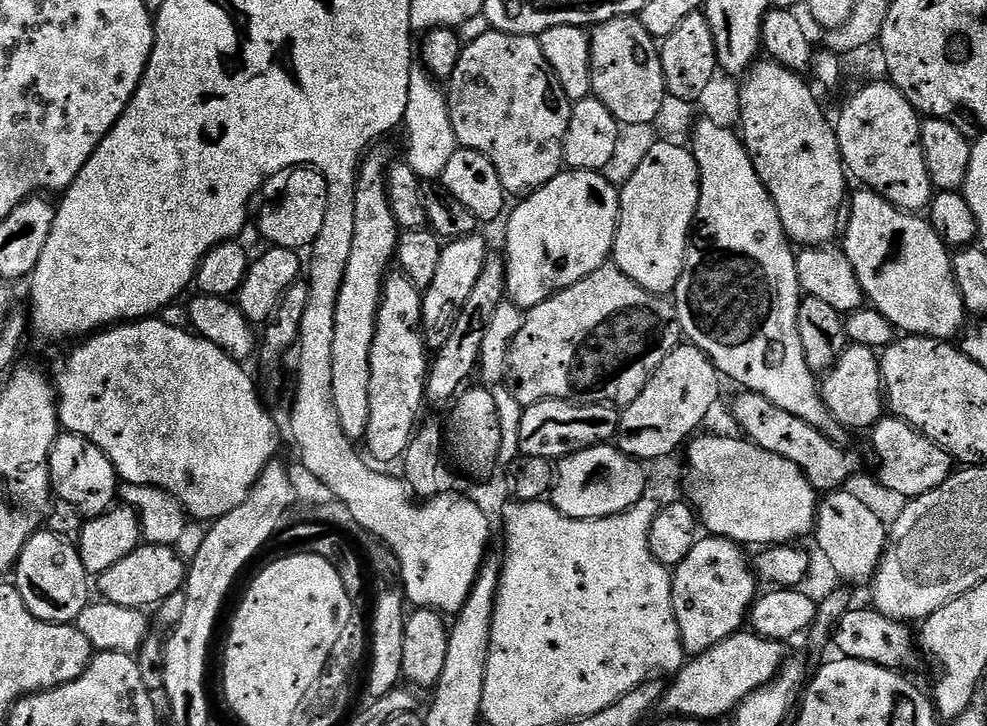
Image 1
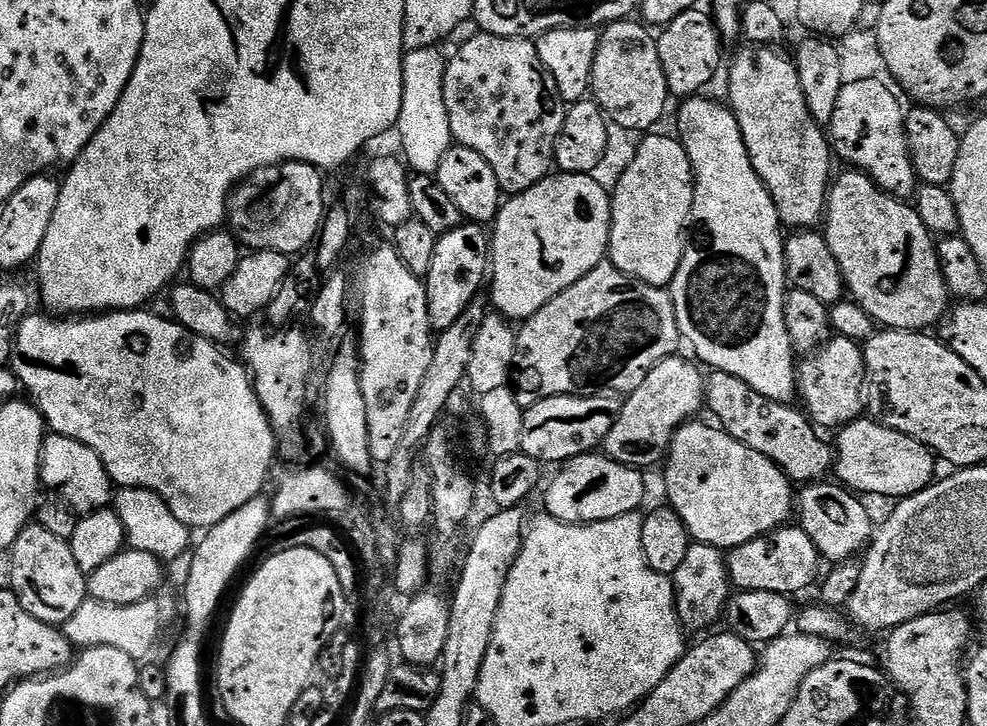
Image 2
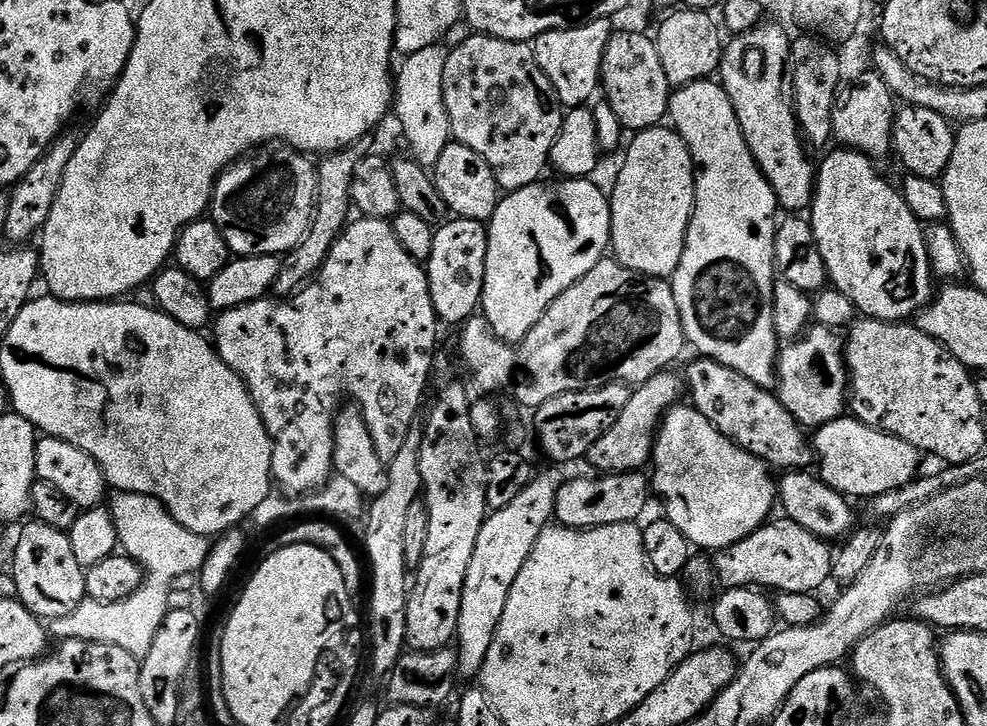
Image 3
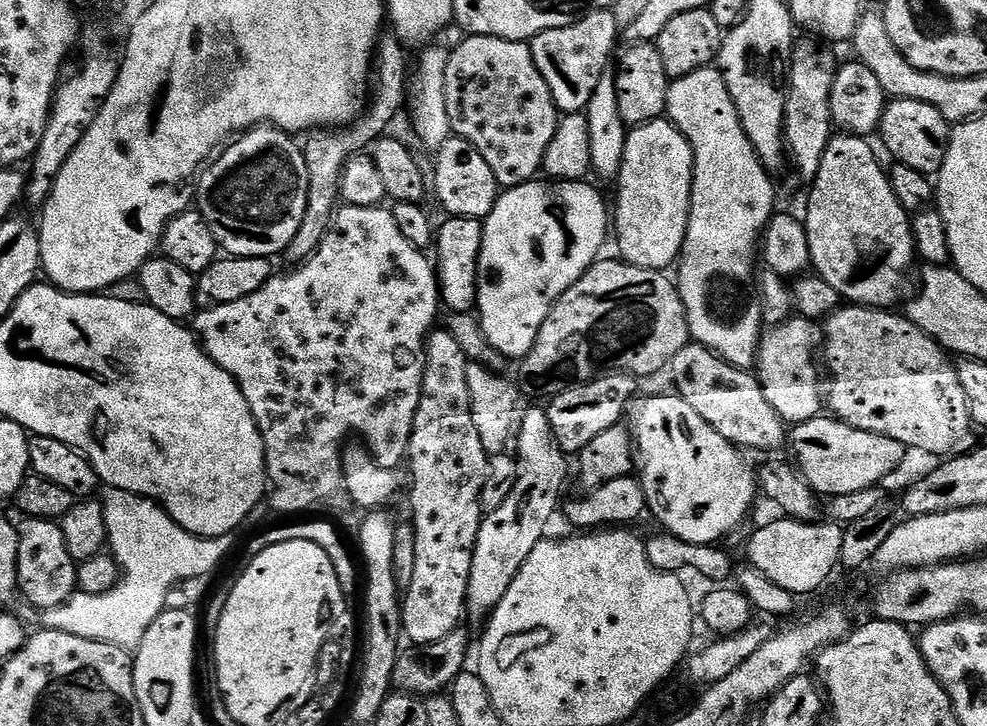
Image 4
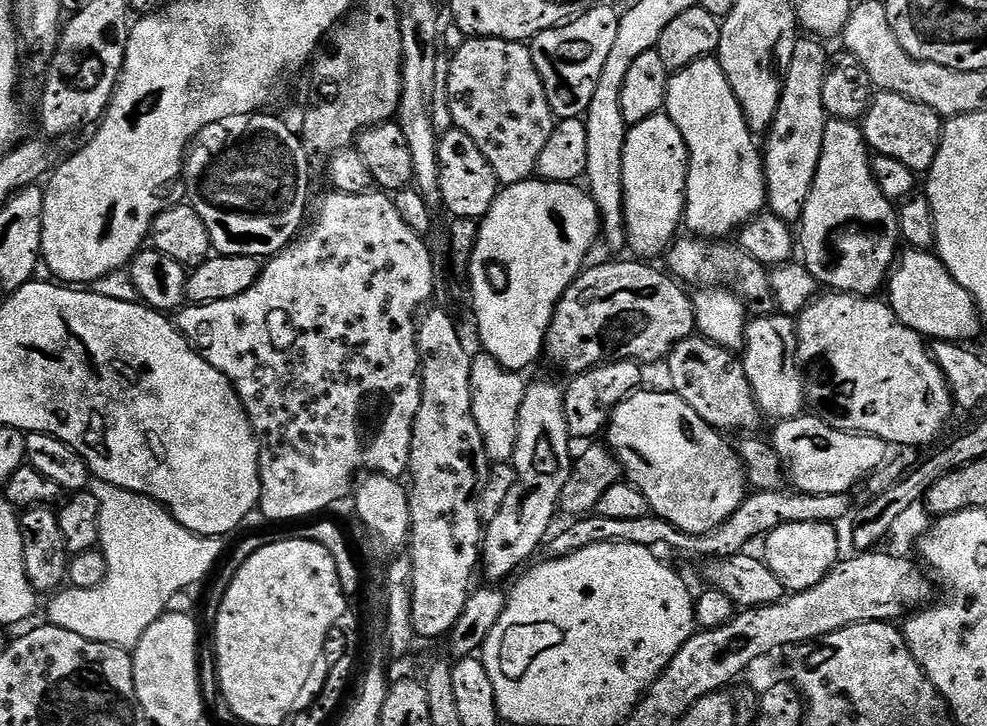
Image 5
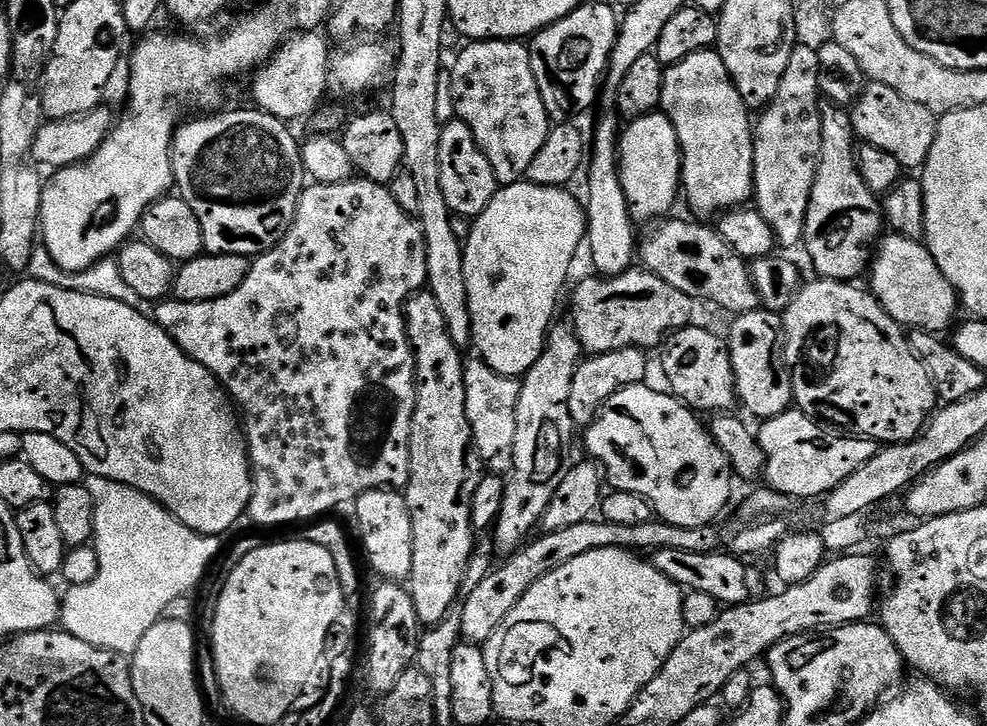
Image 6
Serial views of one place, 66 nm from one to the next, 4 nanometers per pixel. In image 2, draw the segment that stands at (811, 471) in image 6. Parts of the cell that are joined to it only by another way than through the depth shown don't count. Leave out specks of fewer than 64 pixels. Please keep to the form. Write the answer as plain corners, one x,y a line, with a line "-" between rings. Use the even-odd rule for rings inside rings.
861,418
843,425
839,432
840,437
834,440
834,476
843,487
857,494
903,498
918,494
937,479
938,460
932,449
888,428
879,419

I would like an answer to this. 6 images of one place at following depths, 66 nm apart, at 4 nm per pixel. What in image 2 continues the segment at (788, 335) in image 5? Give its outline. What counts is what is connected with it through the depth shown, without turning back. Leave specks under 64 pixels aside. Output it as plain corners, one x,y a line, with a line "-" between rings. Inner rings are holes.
833,335
815,352
799,361
796,382
799,399
804,399
803,411
817,429
835,429
837,426
853,424
861,419
863,412
860,411
864,408
866,369
863,347
850,338

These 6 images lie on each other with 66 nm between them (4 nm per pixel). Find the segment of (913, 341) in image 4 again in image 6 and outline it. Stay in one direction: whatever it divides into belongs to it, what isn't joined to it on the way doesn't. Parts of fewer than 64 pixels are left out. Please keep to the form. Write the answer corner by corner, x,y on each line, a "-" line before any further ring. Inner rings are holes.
813,279
809,284
808,281
801,283
796,295
788,303
788,308
782,313
782,364
792,383
792,398
795,407
806,413
811,420
823,422
844,434
875,440
884,446
905,444
906,441
914,439
915,436
920,435
920,431
928,423
928,417
936,411
938,399
932,376
928,373
927,366
920,360
920,357
913,352
905,329
896,324
894,318
890,318
890,314
886,314
886,310
877,302
871,291
864,289
863,292
862,289
855,288
857,285
852,282

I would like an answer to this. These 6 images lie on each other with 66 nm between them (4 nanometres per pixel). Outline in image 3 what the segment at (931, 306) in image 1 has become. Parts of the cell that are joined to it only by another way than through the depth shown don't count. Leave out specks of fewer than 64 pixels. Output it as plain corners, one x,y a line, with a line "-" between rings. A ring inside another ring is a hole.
834,148
817,167
809,224
815,244
826,263
829,283
850,298
863,317
901,323
919,315
921,309
932,300
936,288
922,222
914,218
899,189
884,180
874,164
875,161
867,153

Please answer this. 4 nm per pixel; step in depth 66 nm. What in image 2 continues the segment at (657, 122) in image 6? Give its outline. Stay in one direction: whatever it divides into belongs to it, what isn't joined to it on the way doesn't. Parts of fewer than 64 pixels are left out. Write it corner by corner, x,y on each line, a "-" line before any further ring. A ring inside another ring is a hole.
648,134
636,148
632,161
624,168
616,189
611,189
612,233
608,239
610,262
627,276
646,282
655,288
668,288
682,262
686,247
686,229
692,214
692,199
696,193
696,179
692,176
690,158
675,135

